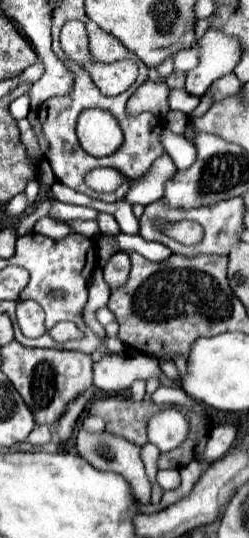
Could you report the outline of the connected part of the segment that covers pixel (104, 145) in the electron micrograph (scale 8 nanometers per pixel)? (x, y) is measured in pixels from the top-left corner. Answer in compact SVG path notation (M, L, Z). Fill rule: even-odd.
M87 108L79 114L77 134L91 156L109 156L123 144L123 132L115 116L101 108Z

